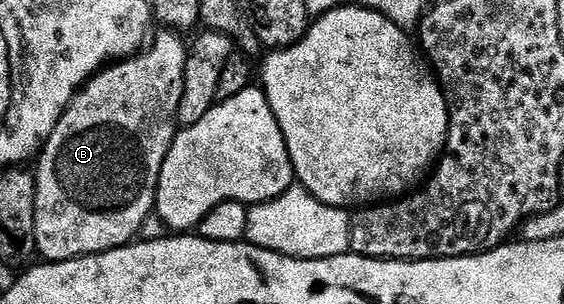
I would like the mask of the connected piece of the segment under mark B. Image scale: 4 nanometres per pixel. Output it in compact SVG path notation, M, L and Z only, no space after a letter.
M161 28L152 35L151 41L136 56L126 58L120 62L112 63L100 70L78 90L71 104L63 112L55 132L45 141L45 148L39 155L35 166L37 180L37 199L35 200L35 240L37 241L37 254L45 262L66 262L72 258L86 258L89 254L102 254L120 246L128 246L140 235L143 224L154 213L157 204L157 185L159 172L163 168L163 160L171 148L173 138L179 129L177 113L179 100L183 96L183 72L185 71L185 56L187 42L180 33L168 28Z

